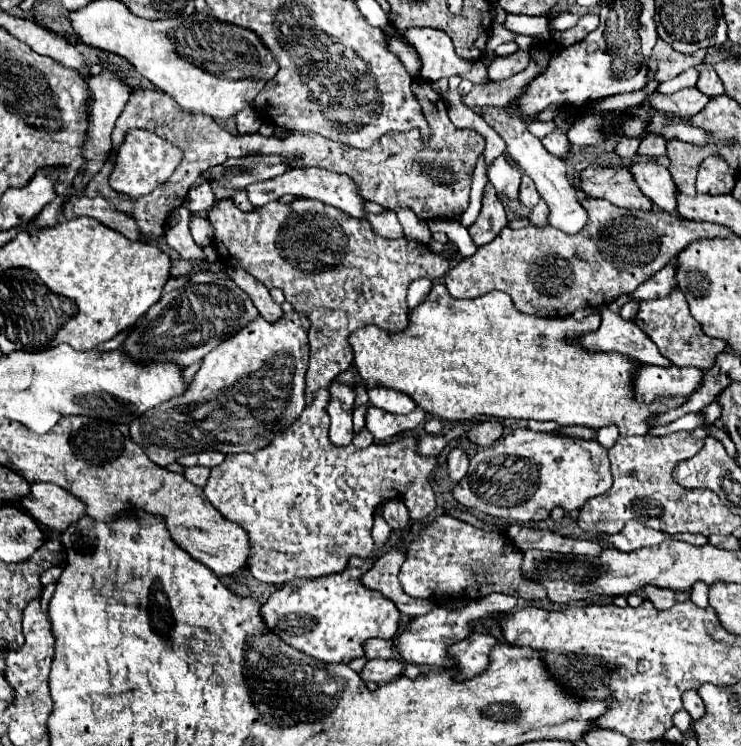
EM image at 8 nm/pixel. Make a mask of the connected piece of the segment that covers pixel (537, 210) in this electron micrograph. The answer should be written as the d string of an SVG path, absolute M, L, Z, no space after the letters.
M541 199L541 201L531 209L529 219L533 221L535 227L543 227L543 225L547 225L547 215L549 215L549 207L547 207L547 203L543 203L543 199Z

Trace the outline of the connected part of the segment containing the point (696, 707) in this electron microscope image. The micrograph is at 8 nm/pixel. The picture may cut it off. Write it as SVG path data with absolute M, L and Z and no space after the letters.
M695 689L683 693L683 707L691 715L691 721L699 721L705 715L705 705L699 699L699 695L697 695Z

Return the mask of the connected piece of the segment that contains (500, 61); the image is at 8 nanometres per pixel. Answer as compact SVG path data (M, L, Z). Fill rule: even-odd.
M517 51L511 57L497 57L493 59L493 63L487 69L487 75L491 81L503 81L509 79L511 75L517 75L519 71L523 71L529 65L529 53L527 51Z

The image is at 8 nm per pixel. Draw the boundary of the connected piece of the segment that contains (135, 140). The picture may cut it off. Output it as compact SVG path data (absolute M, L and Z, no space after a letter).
M131 129L127 131L121 147L117 149L113 157L113 171L109 175L109 185L111 189L129 195L131 199L137 199L141 195L149 195L159 183L165 183L175 167L181 163L183 153L167 143L165 139L159 139L155 133L145 131L145 129Z

